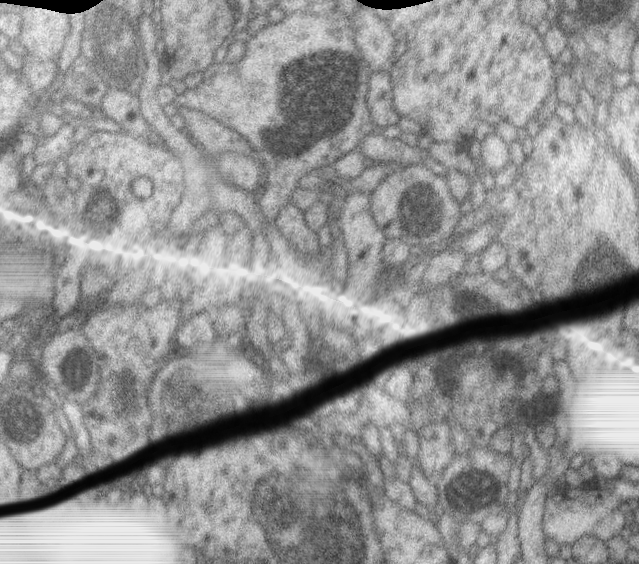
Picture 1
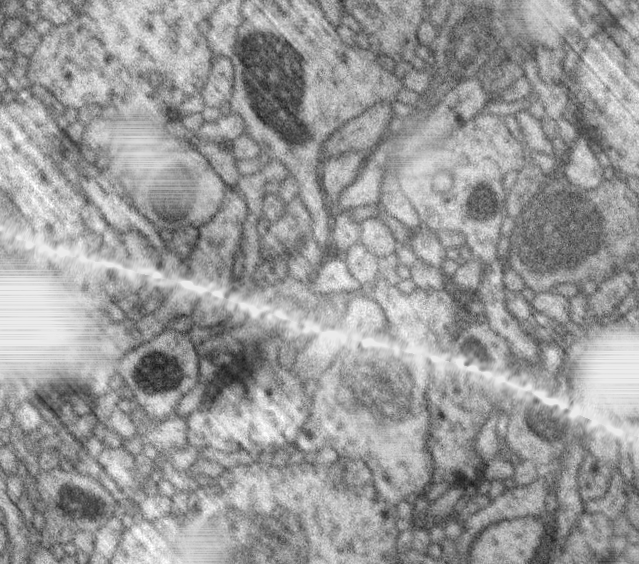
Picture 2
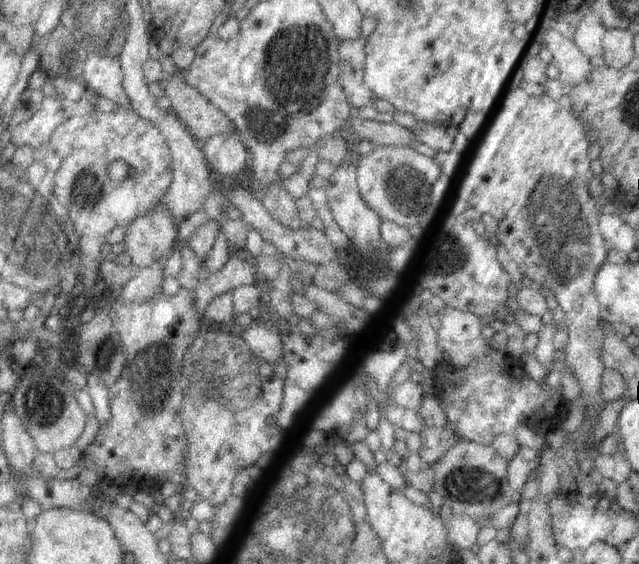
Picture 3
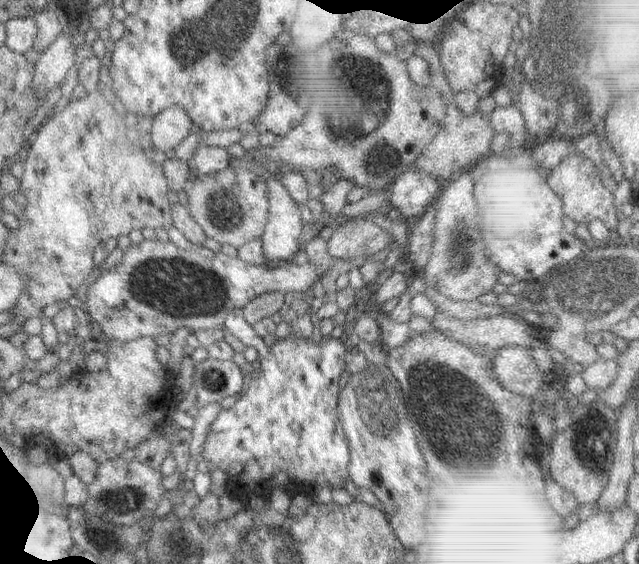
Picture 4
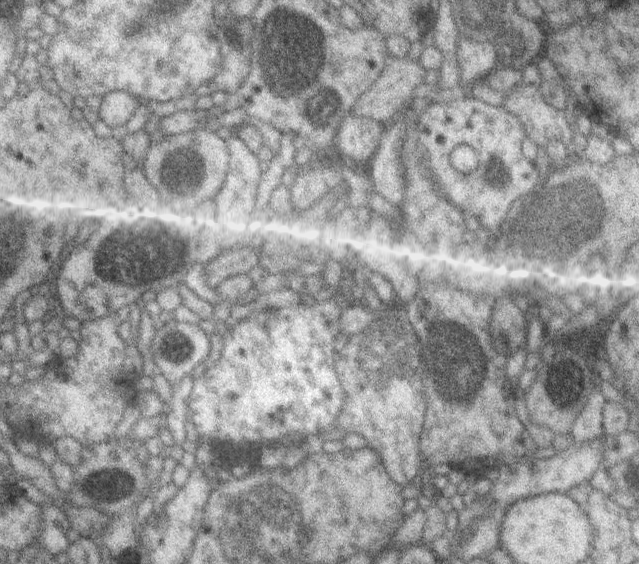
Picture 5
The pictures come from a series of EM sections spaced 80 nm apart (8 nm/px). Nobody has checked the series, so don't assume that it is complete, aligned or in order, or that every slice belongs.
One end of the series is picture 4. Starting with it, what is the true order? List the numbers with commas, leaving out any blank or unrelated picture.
4, 5, 3, 1, 2

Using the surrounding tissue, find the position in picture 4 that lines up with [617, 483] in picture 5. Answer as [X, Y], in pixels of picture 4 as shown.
[638, 563]

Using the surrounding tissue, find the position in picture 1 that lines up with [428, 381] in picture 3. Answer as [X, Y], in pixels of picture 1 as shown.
[425, 373]

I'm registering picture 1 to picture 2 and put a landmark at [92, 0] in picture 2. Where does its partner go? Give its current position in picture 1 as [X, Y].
[501, 6]

